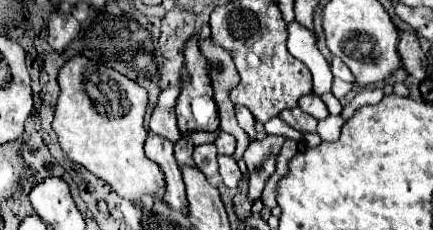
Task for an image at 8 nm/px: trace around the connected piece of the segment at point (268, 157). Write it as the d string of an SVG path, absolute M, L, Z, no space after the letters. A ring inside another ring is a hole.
M267 136L265 140L253 140L245 150L243 160L249 170L249 202L255 202L261 196L261 188L273 172L275 158L283 142L283 136Z

